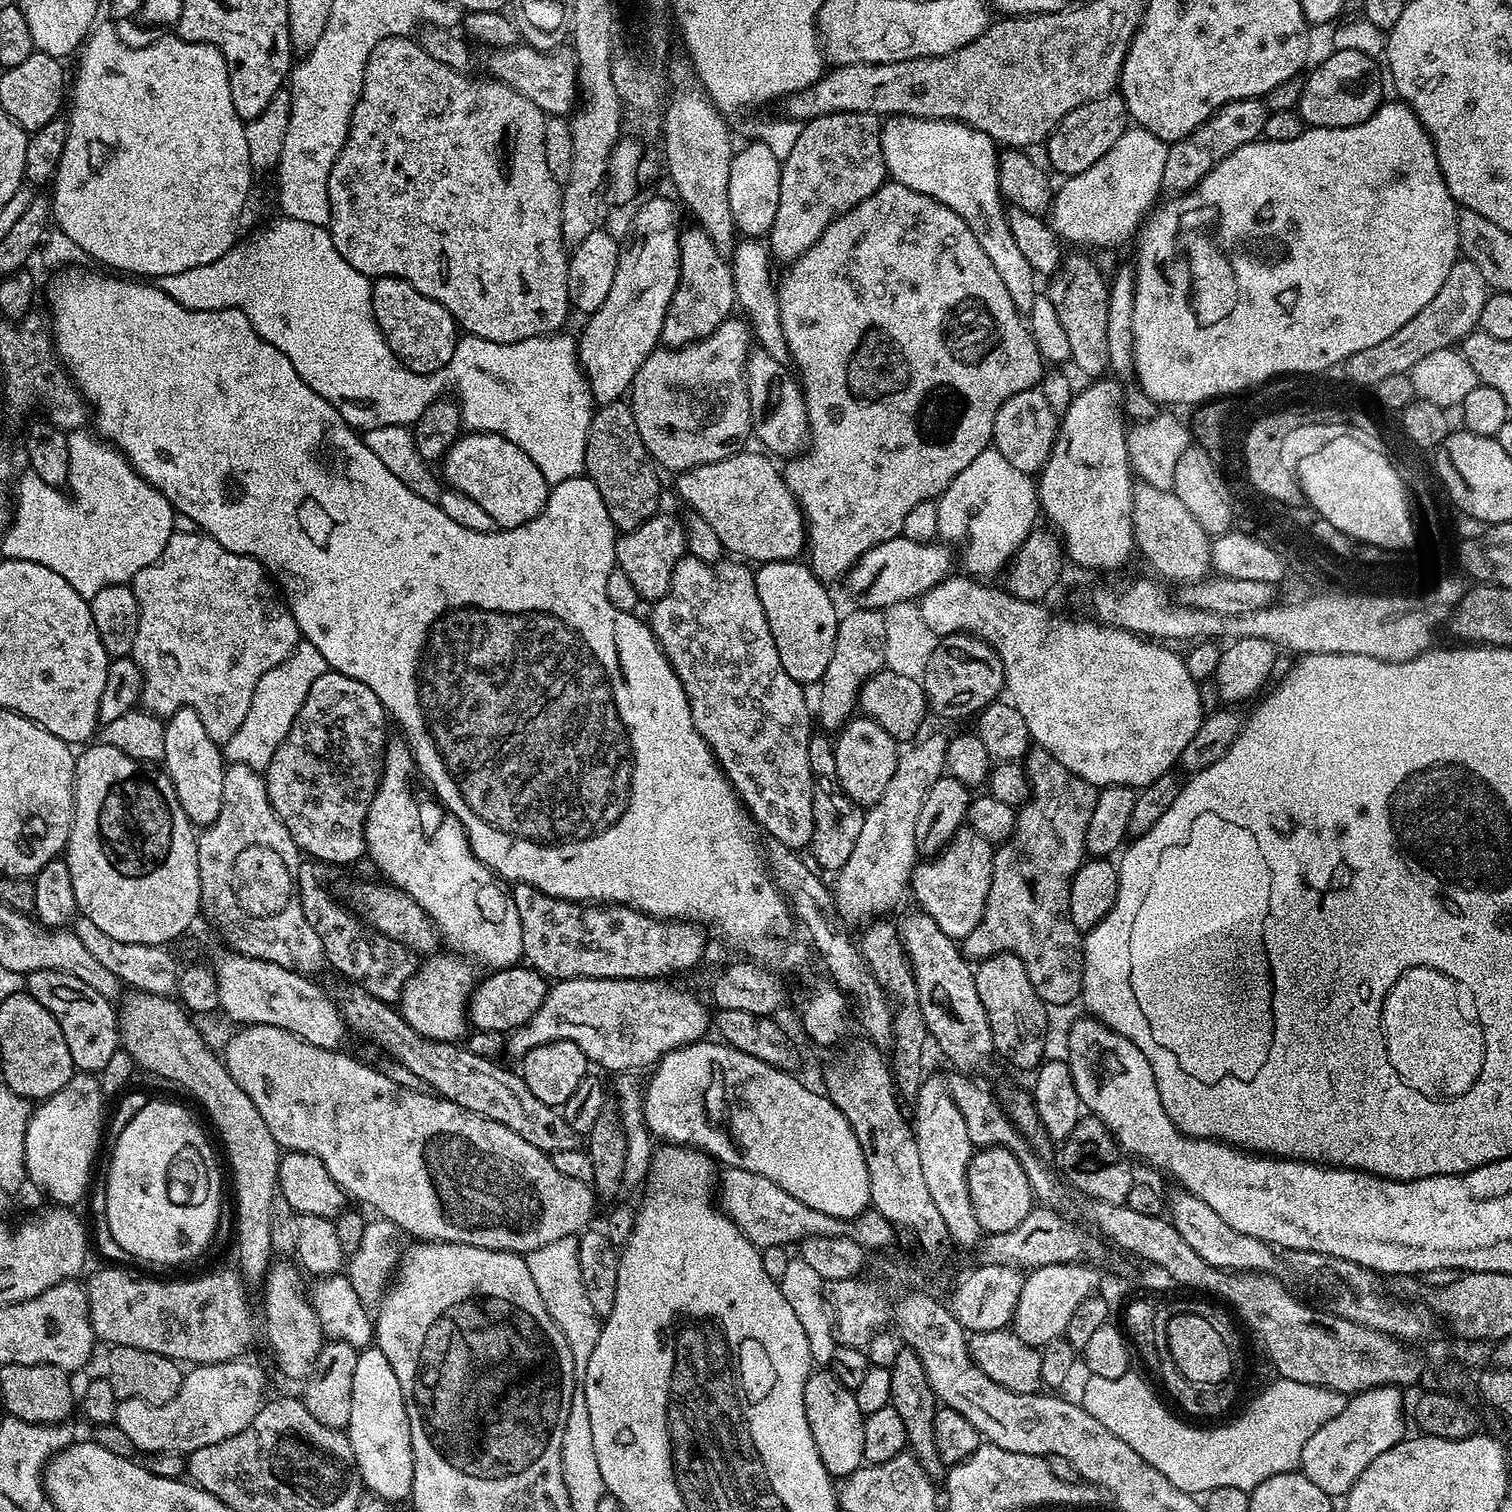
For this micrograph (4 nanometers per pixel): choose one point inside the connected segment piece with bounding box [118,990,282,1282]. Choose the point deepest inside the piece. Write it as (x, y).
(154, 1030)

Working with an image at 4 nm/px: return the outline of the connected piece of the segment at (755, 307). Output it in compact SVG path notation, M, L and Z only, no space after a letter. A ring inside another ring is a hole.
M740 238L736 241L736 249L730 257L732 266L732 277L734 278L734 290L736 291L736 303L742 309L743 315L750 323L754 333L754 340L757 345L774 358L774 362L787 365L790 357L786 338L782 334L782 320L780 318L780 307L776 297L778 288L772 284L772 267L774 261L770 255L770 249L763 239ZM748 315L748 316L747 316Z

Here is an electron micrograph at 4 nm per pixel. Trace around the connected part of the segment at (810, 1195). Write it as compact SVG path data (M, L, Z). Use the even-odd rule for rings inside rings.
M705 1038L702 1040L696 1040L692 1044L685 1044L682 1048L676 1048L673 1052L668 1052L658 1061L656 1065L651 1069L650 1075L652 1077L648 1080L648 1088L643 1089L644 1094L644 1124L648 1128L649 1133L653 1137L659 1138L661 1141L670 1144L682 1144L685 1146L691 1146L699 1148L702 1152L707 1152L712 1157L713 1161L719 1162L721 1165L729 1168L745 1168L750 1170L750 1174L762 1174L762 1178L770 1178L770 1182L774 1182L774 1186L782 1186L782 1190L786 1190L786 1194L791 1194L793 1198L798 1198L798 1202L806 1202L806 1206L810 1206L810 1210L822 1210L822 1214L830 1214L834 1218L842 1218L843 1220L852 1220L853 1217L860 1215L862 1211L862 1205L860 1205L860 1196L862 1200L862 1194L867 1193L868 1190L868 1171L866 1170L866 1158L862 1154L862 1150L858 1146L858 1138L854 1138L854 1130L850 1126L850 1122L846 1122L846 1118L842 1114L842 1110L838 1110L838 1106L834 1106L834 1102L828 1099L827 1095L823 1091L817 1090L815 1092L812 1088L807 1088L802 1081L799 1080L799 1075L784 1072L780 1068L770 1066L766 1062L762 1062L762 1058L750 1058L750 1054L742 1054L742 1050L732 1047L727 1042L717 1042L715 1039Z

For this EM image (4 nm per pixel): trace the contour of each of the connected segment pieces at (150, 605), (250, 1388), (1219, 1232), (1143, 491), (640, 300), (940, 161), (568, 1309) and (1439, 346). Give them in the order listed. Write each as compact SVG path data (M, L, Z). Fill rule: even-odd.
M179 530L173 531L170 542L166 542L166 550L150 566L143 570L138 570L134 578L130 581L130 587L134 598L138 598L138 634L134 634L134 646L132 647L131 658L139 666L140 673L144 679L144 685L140 691L140 704L147 711L155 716L167 718L175 714L180 708L193 708L202 718L202 726L206 726L206 734L214 738L217 742L230 739L234 730L242 726L242 721L246 718L246 710L250 710L250 698L254 698L254 686L258 686L258 678L266 674L266 670L274 670L294 649L301 643L302 637L294 614L284 603L273 577L265 572L264 568L254 558L234 554L230 550L222 547L213 536L207 536L205 532L197 531L194 534L186 534Z
M233 1358L222 1362L221 1364L198 1364L189 1367L184 1372L184 1381L178 1390L176 1397L170 1402L165 1404L147 1404L141 1400L122 1400L115 1405L114 1408L114 1424L115 1427L120 1427L120 1432L133 1444L136 1448L141 1448L142 1451L148 1452L147 1454L187 1454L198 1450L202 1446L210 1446L214 1442L222 1442L226 1438L230 1438L234 1434L238 1434L242 1430L246 1430L246 1426L250 1426L252 1419L258 1414L260 1405L265 1403L266 1395L264 1396L264 1372L256 1364L251 1364L250 1361L244 1360L245 1358Z
M1176 1190L1172 1197L1166 1200L1166 1212L1172 1224L1182 1234L1182 1238L1198 1254L1198 1258L1205 1260L1210 1266L1222 1268L1226 1272L1254 1272L1268 1274L1276 1264L1277 1253L1273 1245L1264 1244L1258 1238L1250 1238L1250 1234L1238 1234L1234 1226L1226 1226L1202 1198L1183 1190Z
M1136 482L1132 485L1132 535L1135 547L1144 555L1144 560L1157 572L1157 577L1165 576L1173 580L1176 586L1181 584L1192 584L1196 580L1203 580L1209 575L1212 566L1212 545L1207 532L1194 522L1194 514L1182 506L1182 502L1173 491L1163 492L1155 489L1154 486L1143 482Z
M656 196L637 210L636 217L632 220L632 237L628 240L628 248L626 244L618 258L618 270L614 270L614 283L610 285L610 295L606 297L606 302L602 302L602 306L598 306L596 312L585 319L588 321L584 324L584 333L578 336L580 369L587 377L589 390L597 405L621 399L631 389L642 362L646 362L649 354L660 344L662 322L666 318L670 298L674 298L674 290L680 277L678 233L682 228L682 208L675 199L672 200Z
M917 116L887 117L880 129L880 141L888 176L897 184L910 186L910 190L918 190L918 194L932 196L938 202L950 206L950 210L954 210L954 214L958 214L958 218L970 226L974 238L978 238L978 246L986 250L986 258L994 262L994 270L998 270L998 278L1002 278L1014 306L1021 314L1028 314L1038 295L1038 274L1018 251L1014 234L1010 234L1006 201L1000 195L1000 158L996 141L961 120L927 120Z
M577 1237L558 1238L558 1242L550 1242L550 1246L527 1253L526 1259L530 1278L534 1278L534 1286L538 1286L538 1294L542 1294L542 1302L550 1318L554 1318L558 1330L562 1330L572 1357L580 1360L580 1364L584 1364L584 1360L590 1362L590 1354L594 1354L594 1346L598 1346L602 1318L594 1314L594 1306L590 1306L590 1298L586 1298L586 1286L582 1286Z
M1457 259L1456 264L1450 266L1450 274L1446 274L1446 282L1442 282L1442 290L1438 290L1438 294L1434 294L1434 298L1430 298L1430 302L1426 302L1426 306L1402 326L1402 330L1390 334L1390 338L1378 342L1378 346L1358 350L1358 354L1347 360L1356 378L1356 386L1371 389L1392 374L1411 373L1413 366L1421 358L1426 358L1426 354L1459 345L1464 337L1477 331L1482 306L1489 295L1490 289L1486 278L1482 278L1482 270L1478 270L1474 262Z

